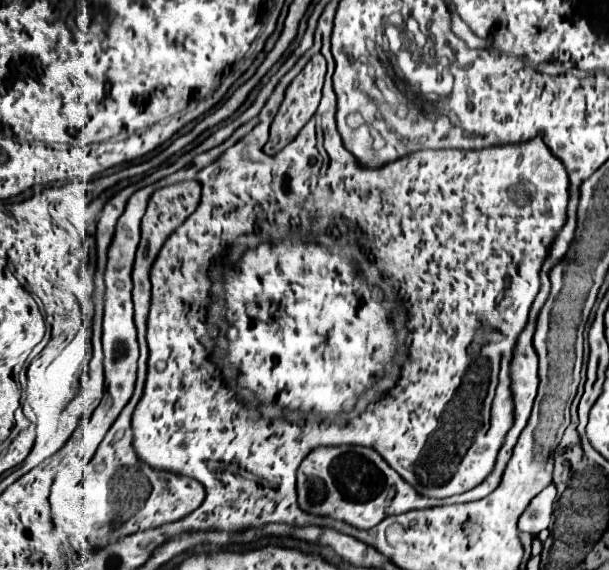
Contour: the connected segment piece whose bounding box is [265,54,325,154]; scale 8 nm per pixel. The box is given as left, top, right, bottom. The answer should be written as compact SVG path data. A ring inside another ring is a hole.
M315 54L305 68L293 78L293 82L289 84L285 98L271 122L271 132L269 132L269 142L265 144L265 152L267 154L277 154L281 148L285 148L297 134L299 130L307 124L307 120L315 114L319 100L321 100L321 88L323 88L323 78L325 78L325 58L323 54Z

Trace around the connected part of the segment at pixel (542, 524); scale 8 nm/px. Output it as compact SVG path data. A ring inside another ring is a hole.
M555 486L545 488L519 518L519 530L539 534L541 530L549 528L555 510L555 500L557 500L557 488Z

